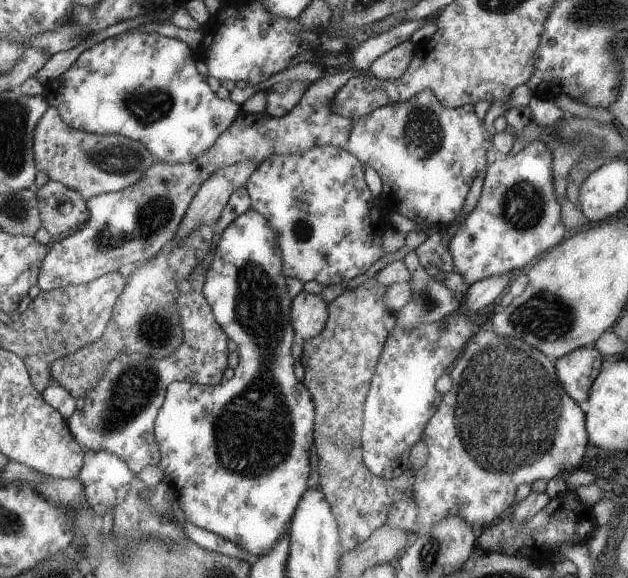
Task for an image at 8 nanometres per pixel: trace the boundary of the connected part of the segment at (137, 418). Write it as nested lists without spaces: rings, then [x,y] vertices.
[[[245,186],[239,187],[232,193],[223,209],[222,217],[214,226],[217,233],[213,238],[211,251],[188,279],[191,291],[181,292],[180,297],[177,297],[183,326],[183,345],[178,346],[168,357],[162,358],[162,361],[148,361],[148,358],[143,356],[120,354],[116,360],[111,361],[103,379],[87,393],[84,408],[76,410],[72,417],[66,419],[71,434],[85,450],[108,450],[115,453],[137,474],[146,466],[158,466],[162,459],[162,450],[155,437],[155,420],[166,401],[168,387],[175,382],[217,386],[222,381],[222,375],[228,369],[227,332],[215,320],[214,310],[203,294],[203,283],[223,229],[250,208],[251,197],[248,190]]]

